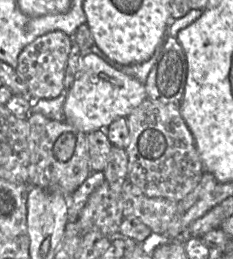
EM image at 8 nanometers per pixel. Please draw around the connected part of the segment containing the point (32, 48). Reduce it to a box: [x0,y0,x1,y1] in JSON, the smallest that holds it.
[16,30,72,100]

